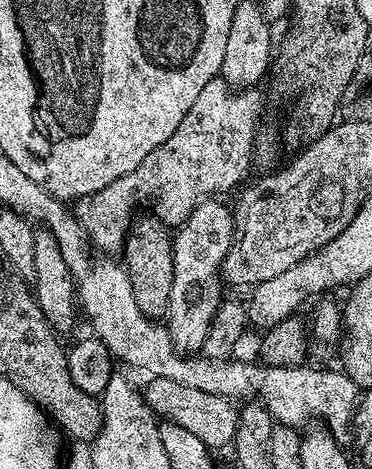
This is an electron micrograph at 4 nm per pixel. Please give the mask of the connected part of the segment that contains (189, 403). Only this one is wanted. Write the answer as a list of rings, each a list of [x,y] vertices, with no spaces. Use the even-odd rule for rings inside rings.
[[[150,377],[148,381],[149,387],[143,390],[143,397],[158,419],[187,428],[187,432],[199,436],[199,440],[203,440],[203,444],[210,448],[228,447],[232,443],[233,439],[229,434],[234,437],[237,432],[239,410],[230,399],[222,394],[199,392],[199,388],[187,388],[183,384],[175,384],[175,380],[166,378]]]

